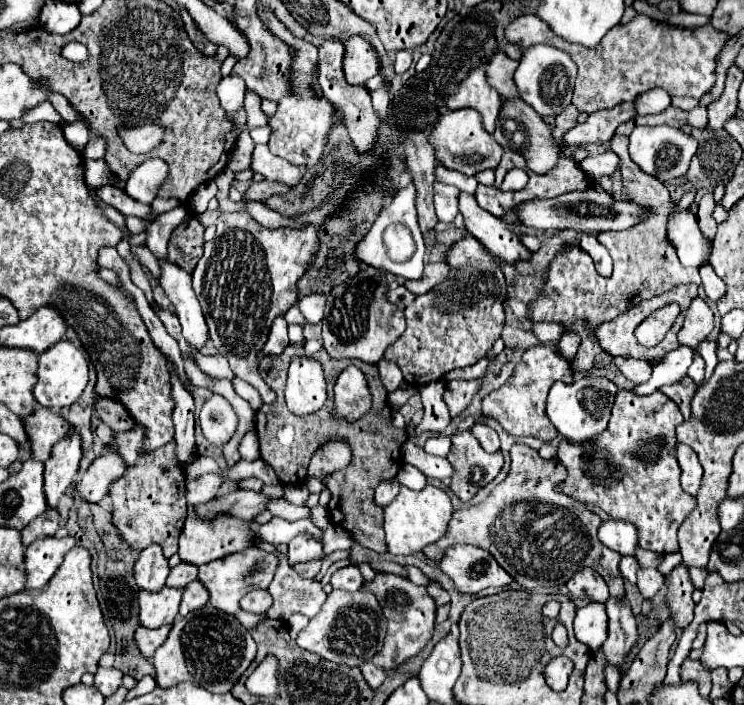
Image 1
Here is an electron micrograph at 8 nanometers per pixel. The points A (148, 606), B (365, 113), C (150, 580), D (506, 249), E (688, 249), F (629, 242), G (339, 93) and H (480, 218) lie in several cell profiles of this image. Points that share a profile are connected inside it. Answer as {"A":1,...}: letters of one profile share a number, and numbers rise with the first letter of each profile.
{"A":1,"B":2,"C":3,"D":4,"E":5,"F":6,"G":2,"H":4}

